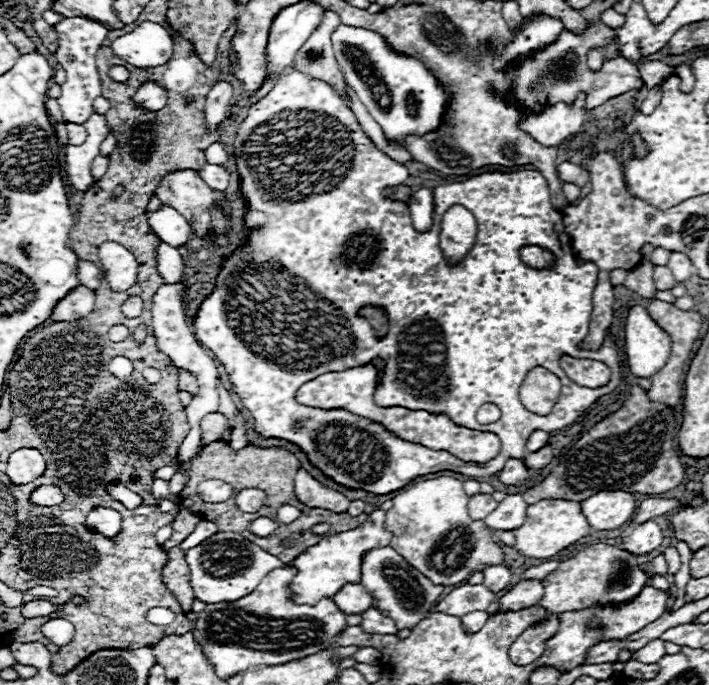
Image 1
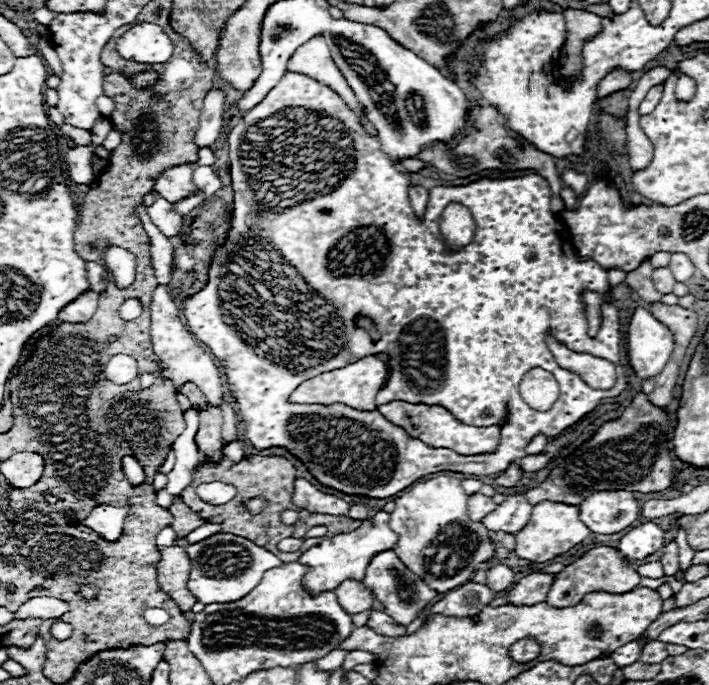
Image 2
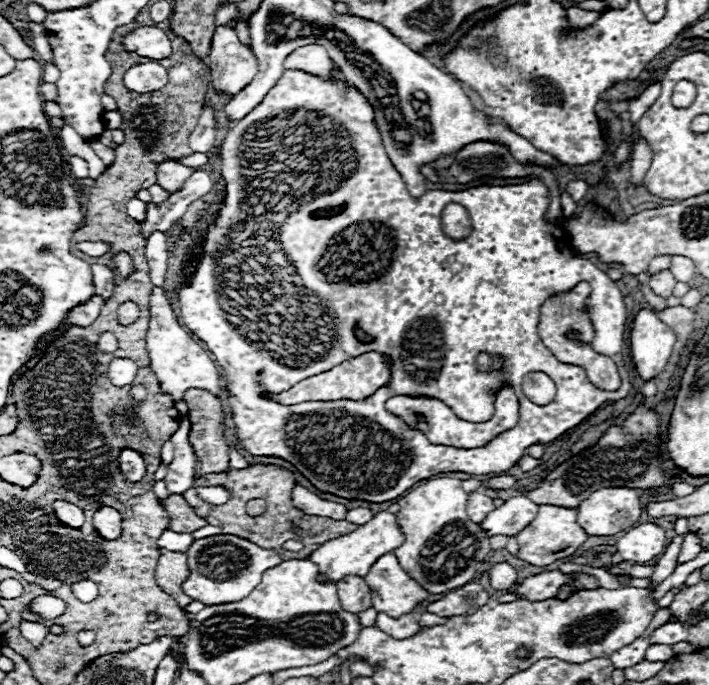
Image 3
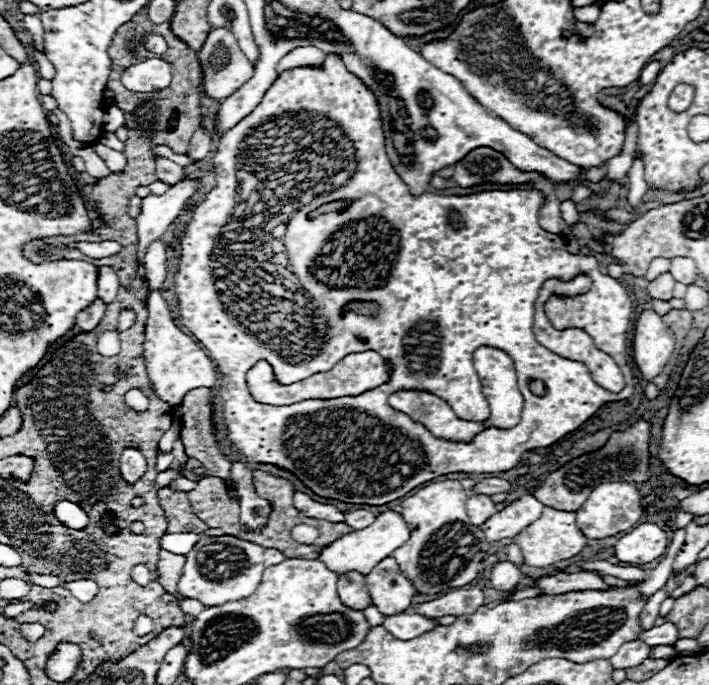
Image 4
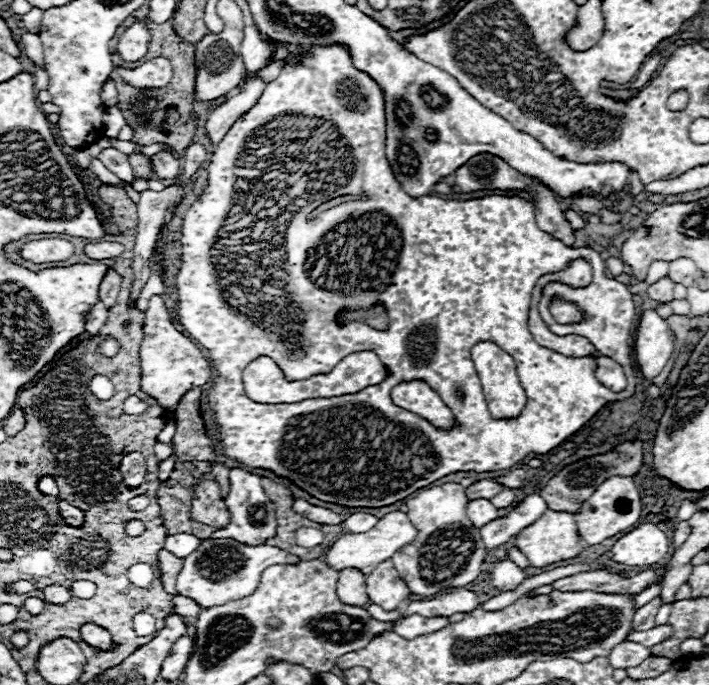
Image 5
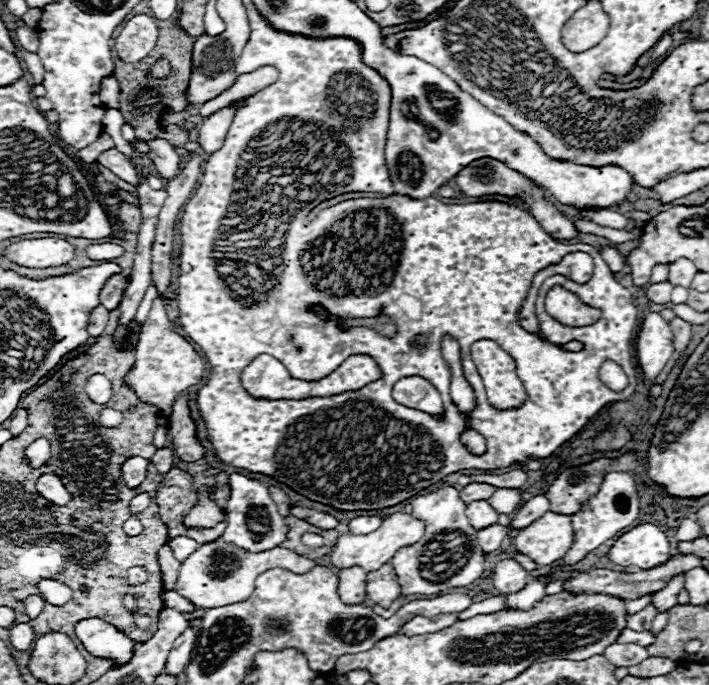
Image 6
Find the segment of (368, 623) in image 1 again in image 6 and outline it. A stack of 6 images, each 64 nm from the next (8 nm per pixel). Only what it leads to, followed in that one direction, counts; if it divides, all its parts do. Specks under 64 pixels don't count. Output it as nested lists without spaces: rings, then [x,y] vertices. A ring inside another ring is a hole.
[[[458,612],[454,614],[438,614],[434,618],[426,618],[426,616],[416,616],[414,620],[406,622],[402,626],[402,634],[406,636],[418,636],[418,634],[434,634],[438,630],[444,630],[446,626],[452,626],[456,624],[460,618],[458,618]]]

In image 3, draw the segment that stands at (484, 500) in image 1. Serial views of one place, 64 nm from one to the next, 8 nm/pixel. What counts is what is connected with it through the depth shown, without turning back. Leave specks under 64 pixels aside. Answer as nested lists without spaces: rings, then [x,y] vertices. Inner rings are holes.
[[[472,492],[468,496],[468,504],[466,504],[466,510],[468,510],[468,516],[470,520],[474,520],[476,524],[480,524],[492,510],[494,510],[494,500],[488,498],[486,494],[480,494],[480,492]]]

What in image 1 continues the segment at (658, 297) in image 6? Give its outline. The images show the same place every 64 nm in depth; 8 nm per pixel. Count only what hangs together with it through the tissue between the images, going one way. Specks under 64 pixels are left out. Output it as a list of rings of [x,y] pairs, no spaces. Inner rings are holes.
[[[654,266],[654,284],[658,290],[672,290],[676,286],[676,280],[666,266]]]

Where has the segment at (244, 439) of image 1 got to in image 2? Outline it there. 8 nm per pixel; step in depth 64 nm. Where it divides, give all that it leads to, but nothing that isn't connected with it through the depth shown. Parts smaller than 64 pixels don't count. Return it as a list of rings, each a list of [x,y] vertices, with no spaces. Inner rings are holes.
[[[234,440],[234,442],[230,442],[230,444],[226,444],[226,448],[224,448],[224,452],[226,452],[226,456],[230,458],[230,460],[242,460],[244,458],[244,442],[242,440]]]

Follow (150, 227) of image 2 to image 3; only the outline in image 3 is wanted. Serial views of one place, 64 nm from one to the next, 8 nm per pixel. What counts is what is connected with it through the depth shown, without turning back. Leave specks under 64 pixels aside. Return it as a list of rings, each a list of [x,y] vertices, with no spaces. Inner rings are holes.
[[[138,198],[132,199],[127,205],[127,213],[131,218],[143,222],[146,218],[146,203]],[[154,232],[146,246],[146,262],[148,262],[148,276],[154,286],[162,286],[166,280],[166,266],[168,266],[168,246],[166,236],[162,232]]]

